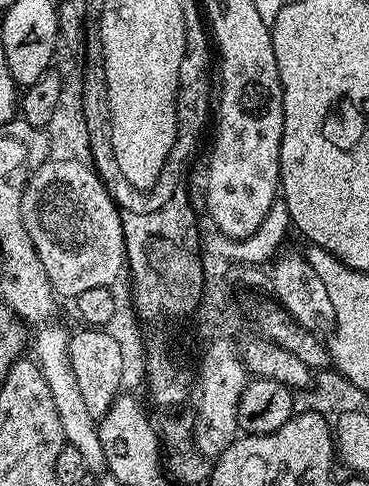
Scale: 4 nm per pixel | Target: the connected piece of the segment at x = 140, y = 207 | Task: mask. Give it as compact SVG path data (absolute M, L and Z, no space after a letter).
M85 23L85 34L86 59L81 86L85 124L88 125L89 149L95 162L96 172L120 212L153 213L157 209L161 209L161 205L165 205L163 195L154 195L151 190L142 191L129 185L129 181L125 181L125 173L121 173L121 169L117 165L117 156L113 153L113 121L109 113L109 85L105 81L105 57L99 59L101 35L95 35L95 23Z

